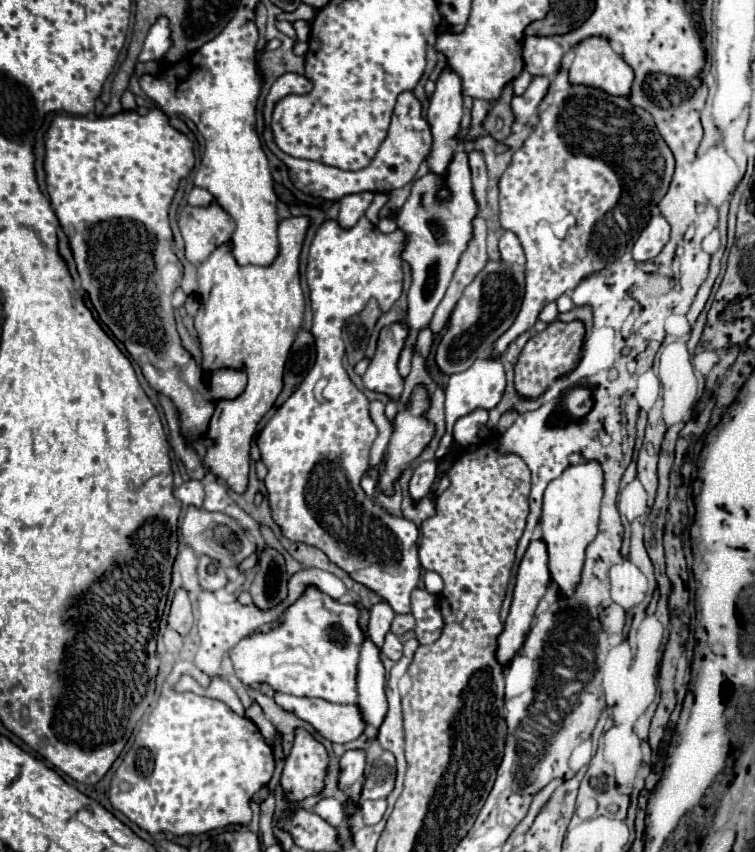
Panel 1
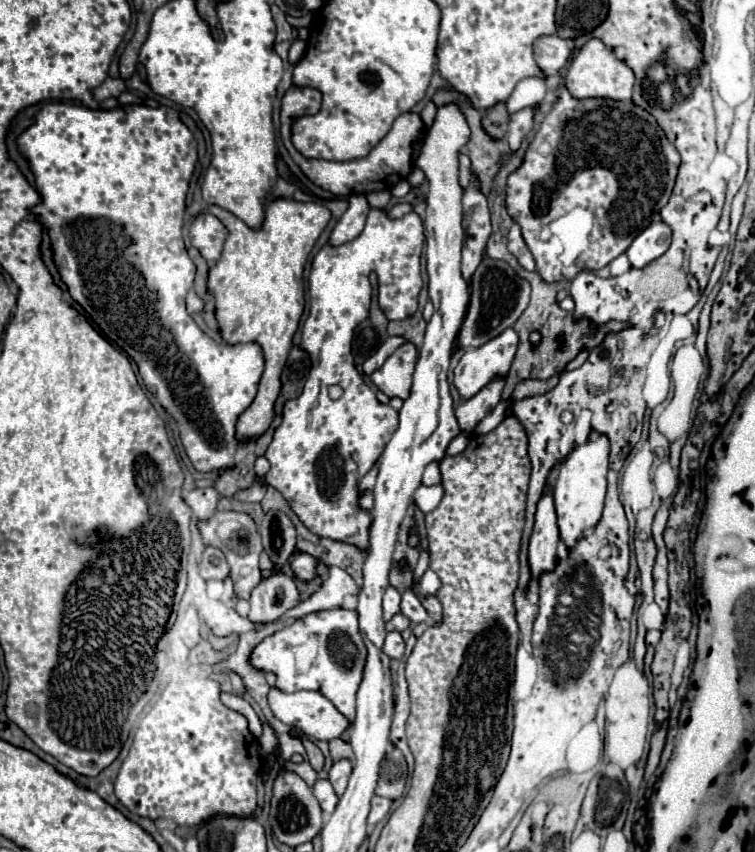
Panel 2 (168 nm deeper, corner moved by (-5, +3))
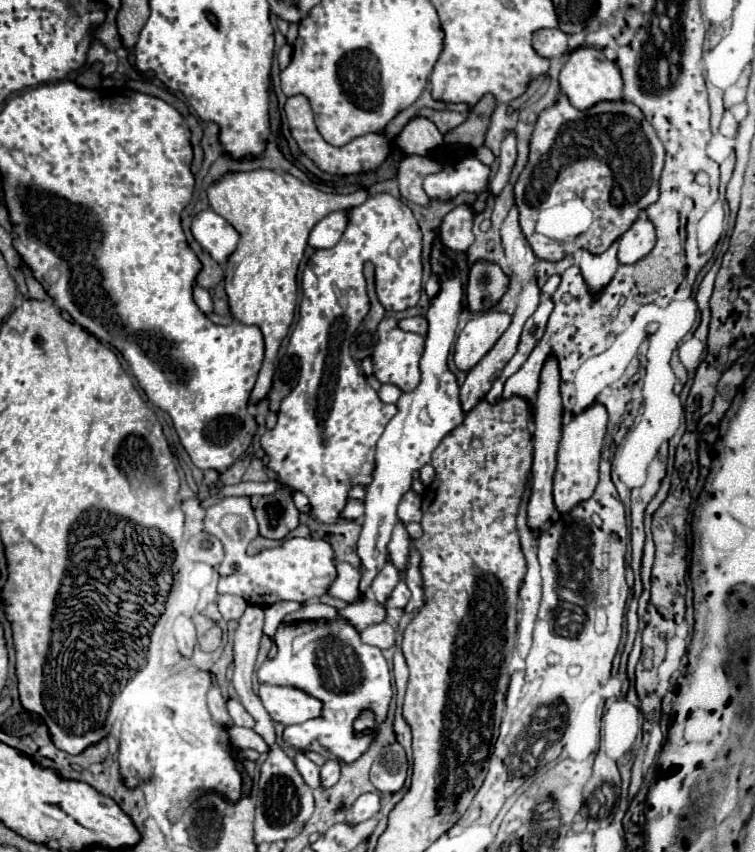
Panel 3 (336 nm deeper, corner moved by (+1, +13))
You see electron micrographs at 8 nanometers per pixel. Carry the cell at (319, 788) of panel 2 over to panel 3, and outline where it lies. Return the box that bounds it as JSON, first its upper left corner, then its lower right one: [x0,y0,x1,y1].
[294,751,320,789]

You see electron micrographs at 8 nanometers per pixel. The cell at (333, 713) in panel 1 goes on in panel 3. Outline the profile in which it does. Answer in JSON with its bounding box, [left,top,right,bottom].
[258,685,322,725]

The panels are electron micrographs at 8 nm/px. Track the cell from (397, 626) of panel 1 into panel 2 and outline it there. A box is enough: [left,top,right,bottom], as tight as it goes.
[386,613,410,631]

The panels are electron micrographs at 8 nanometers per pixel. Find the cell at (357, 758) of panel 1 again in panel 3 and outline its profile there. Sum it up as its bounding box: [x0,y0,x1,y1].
[320,761,340,789]

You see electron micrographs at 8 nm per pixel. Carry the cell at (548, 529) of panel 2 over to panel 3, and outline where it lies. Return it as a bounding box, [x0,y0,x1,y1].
[528,355,562,529]

